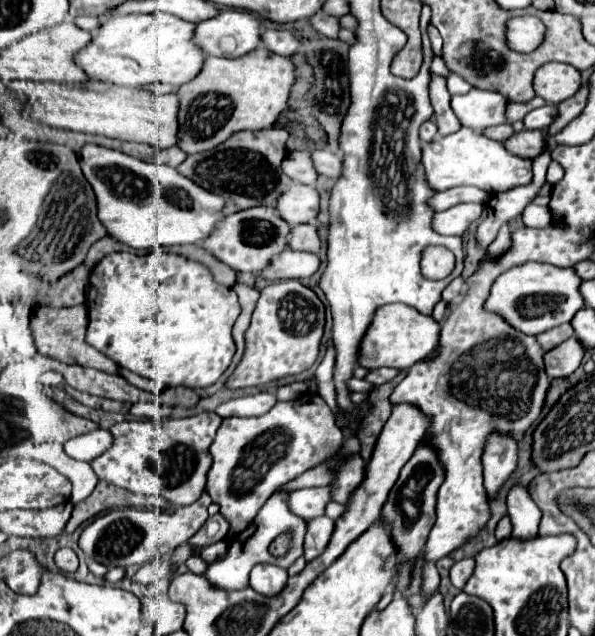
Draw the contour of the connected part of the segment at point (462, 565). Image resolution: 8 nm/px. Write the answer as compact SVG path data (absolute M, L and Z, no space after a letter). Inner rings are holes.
M464 558L460 562L456 562L452 568L450 568L450 580L456 588L464 588L464 584L468 582L470 574L474 570L474 558Z

